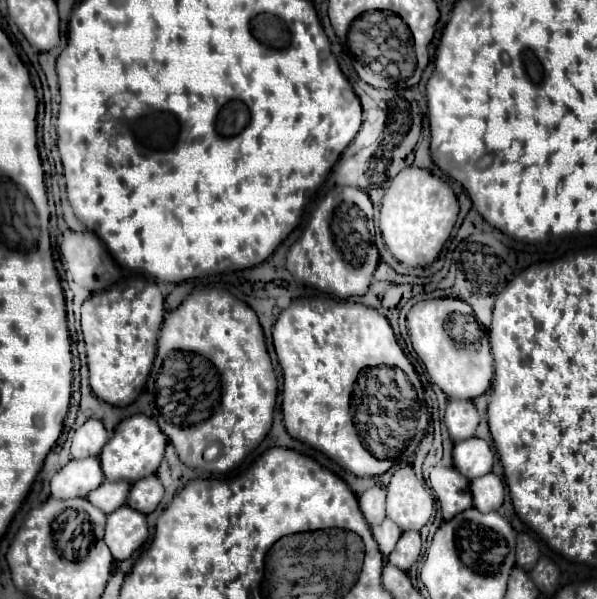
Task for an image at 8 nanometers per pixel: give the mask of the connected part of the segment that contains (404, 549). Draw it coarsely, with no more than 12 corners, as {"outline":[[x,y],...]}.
{"outline":[[405,531],[389,555],[389,563],[401,571],[417,561],[421,537]]}

